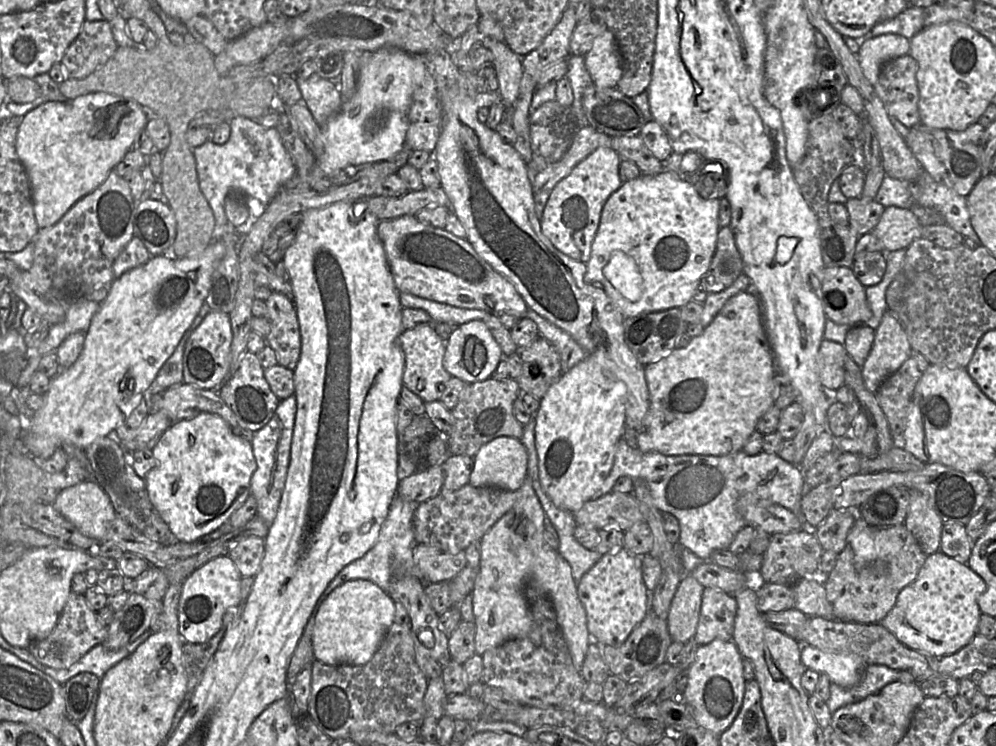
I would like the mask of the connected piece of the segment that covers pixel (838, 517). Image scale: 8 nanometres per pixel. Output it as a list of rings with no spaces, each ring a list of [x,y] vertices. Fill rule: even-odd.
[[[859,508],[833,509],[815,534],[825,551],[840,554],[847,546],[847,537],[856,520],[861,517]]]

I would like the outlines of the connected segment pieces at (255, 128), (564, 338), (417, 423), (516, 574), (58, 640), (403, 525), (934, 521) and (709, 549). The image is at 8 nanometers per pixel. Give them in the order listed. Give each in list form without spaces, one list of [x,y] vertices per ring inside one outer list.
[[[236,116],[230,119],[230,128],[231,134],[225,144],[218,145],[212,140],[208,140],[193,148],[199,186],[213,211],[217,232],[219,228],[227,228],[227,225],[230,225],[225,214],[225,201],[229,194],[236,198],[252,197],[267,206],[284,184],[296,174],[296,166],[283,145],[276,127],[266,127],[250,118]]]
[[[528,308],[526,317],[536,323],[540,336],[552,344],[558,352],[562,373],[568,372],[586,357],[587,352],[569,333],[549,322],[532,309]]]
[[[424,414],[415,415],[403,433],[398,434],[397,475],[400,480],[431,467],[428,464],[428,444],[436,432],[433,423]]]
[[[528,477],[517,491],[518,499],[513,507],[480,540],[480,565],[471,592],[473,596],[473,623],[475,625],[475,654],[482,656],[487,650],[495,648],[508,640],[529,636],[534,629],[534,620],[530,612],[529,602],[524,595],[524,587],[530,581],[550,600],[573,665],[580,671],[592,638],[587,629],[585,609],[577,594],[577,584],[572,576],[569,563],[544,540],[545,513]]]
[[[71,591],[51,634],[43,640],[32,642],[27,649],[38,662],[45,666],[57,670],[67,669],[94,646],[102,644],[106,640],[107,627],[99,622],[97,611],[89,607],[85,595]]]
[[[395,496],[389,507],[389,512],[384,520],[379,537],[374,546],[361,558],[346,565],[328,584],[329,590],[322,594],[308,619],[303,634],[312,636],[316,613],[325,598],[339,585],[354,579],[367,579],[388,592],[389,584],[394,577],[413,576],[423,580],[423,576],[414,563],[413,550],[417,545],[413,530],[413,516],[418,503],[407,501]]]
[[[911,491],[909,512],[904,524],[926,555],[940,550],[944,522],[919,491]]]
[[[620,438],[620,439],[619,439],[619,441],[618,441],[618,442],[617,442],[617,444],[616,444],[616,452],[615,452],[615,456],[614,456],[614,462],[613,462],[613,466],[612,466],[612,468],[611,468],[611,471],[610,471],[610,473],[609,473],[609,475],[608,475],[608,476],[607,476],[607,478],[606,478],[606,479],[605,479],[605,481],[604,481],[604,483],[603,483],[603,485],[602,485],[602,486],[601,486],[601,487],[600,487],[600,489],[599,489],[599,490],[598,490],[598,491],[597,491],[597,492],[596,492],[596,493],[595,493],[595,494],[594,494],[594,495],[593,495],[593,497],[592,497],[592,500],[596,500],[596,499],[598,499],[598,498],[600,498],[600,497],[602,497],[602,496],[604,496],[604,495],[606,495],[606,494],[608,494],[608,493],[610,493],[610,492],[611,492],[611,491],[612,491],[612,487],[613,487],[613,485],[614,485],[614,484],[615,484],[615,482],[616,482],[616,481],[617,481],[617,479],[618,479],[618,478],[620,478],[620,477],[622,477],[622,476],[627,476],[627,477],[630,477],[630,478],[631,478],[631,479],[633,479],[633,480],[635,480],[635,479],[642,479],[642,480],[644,480],[644,481],[645,481],[645,482],[646,482],[646,483],[647,483],[647,485],[648,485],[648,487],[649,487],[649,490],[650,490],[650,493],[651,493],[651,496],[652,496],[652,498],[653,498],[653,500],[654,500],[654,503],[655,503],[655,505],[656,505],[656,507],[657,507],[657,508],[658,508],[658,510],[659,510],[659,511],[660,511],[660,512],[661,512],[661,513],[663,513],[663,514],[665,514],[665,513],[670,513],[670,514],[672,514],[672,515],[674,515],[674,516],[675,516],[675,517],[676,517],[676,518],[677,518],[677,519],[678,519],[678,521],[679,521],[679,525],[680,525],[680,537],[679,537],[679,542],[678,542],[678,544],[677,544],[677,546],[678,546],[678,547],[682,547],[682,548],[685,548],[685,549],[688,549],[688,550],[690,550],[690,551],[691,551],[691,552],[693,552],[693,553],[694,553],[694,554],[695,554],[695,555],[696,555],[696,556],[697,556],[697,557],[698,557],[698,558],[700,558],[700,559],[701,559],[701,560],[704,560],[704,561],[709,561],[709,560],[710,560],[710,557],[711,557],[711,555],[712,555],[712,553],[713,553],[713,552],[714,552],[714,551],[716,551],[716,550],[719,550],[719,549],[728,549],[728,548],[729,548],[729,546],[730,546],[730,544],[731,544],[731,543],[732,543],[732,541],[733,541],[733,540],[734,540],[734,538],[735,538],[735,536],[736,536],[736,534],[737,534],[737,533],[738,533],[738,532],[739,532],[739,531],[740,531],[740,530],[741,530],[741,529],[742,529],[742,528],[744,528],[744,527],[745,527],[745,526],[747,526],[747,525],[748,525],[748,524],[747,524],[747,522],[746,522],[746,521],[745,521],[745,519],[744,519],[744,518],[743,518],[743,517],[742,517],[742,516],[741,516],[741,515],[740,515],[740,513],[739,513],[739,512],[738,512],[738,510],[737,510],[737,501],[738,501],[738,499],[739,499],[739,498],[740,498],[740,496],[742,496],[742,495],[743,495],[743,494],[746,494],[746,493],[752,493],[752,494],[756,494],[756,495],[757,495],[757,496],[759,496],[759,497],[761,497],[761,498],[763,498],[763,499],[767,499],[767,500],[769,500],[769,501],[771,501],[771,502],[773,502],[773,503],[775,503],[775,504],[778,504],[778,505],[780,505],[780,506],[783,506],[783,507],[785,507],[785,508],[787,508],[787,509],[789,509],[789,510],[790,510],[790,511],[792,511],[792,512],[793,512],[793,513],[794,513],[794,514],[795,514],[795,515],[796,515],[796,516],[798,516],[798,517],[799,517],[799,518],[800,518],[800,519],[802,519],[802,520],[803,520],[803,522],[804,522],[804,524],[805,524],[805,526],[804,526],[804,528],[809,528],[809,527],[808,527],[808,526],[806,526],[806,523],[805,523],[805,521],[804,521],[804,517],[803,517],[803,515],[802,515],[802,511],[801,511],[801,499],[802,499],[802,497],[803,497],[803,495],[804,495],[804,493],[805,493],[805,492],[806,492],[806,483],[805,483],[805,478],[804,478],[804,472],[803,472],[803,471],[802,471],[802,470],[801,470],[801,468],[800,468],[800,466],[799,466],[799,465],[793,465],[793,464],[791,464],[791,463],[789,463],[789,462],[787,462],[787,461],[785,461],[785,460],[783,460],[783,459],[782,459],[782,458],[781,458],[781,457],[779,457],[779,456],[778,456],[778,455],[777,455],[777,454],[768,454],[768,453],[766,453],[766,452],[764,452],[764,451],[762,451],[762,452],[760,452],[760,453],[759,453],[759,454],[757,454],[757,455],[748,455],[748,454],[746,454],[746,453],[744,453],[744,452],[743,452],[743,451],[737,451],[737,452],[734,452],[734,453],[731,453],[731,454],[726,454],[726,455],[663,455],[663,454],[661,454],[661,453],[658,453],[658,452],[649,452],[649,453],[643,453],[643,452],[641,452],[641,451],[640,451],[640,450],[639,450],[639,449],[638,449],[638,448],[632,448],[632,447],[630,447],[630,446],[629,446],[629,445],[628,445],[628,444],[627,444],[627,443],[626,443],[626,441],[625,441],[625,440],[624,440],[624,439],[621,439],[621,438]]]

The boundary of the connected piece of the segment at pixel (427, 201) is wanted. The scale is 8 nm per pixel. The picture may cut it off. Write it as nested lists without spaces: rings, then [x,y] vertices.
[[[441,186],[409,191],[402,196],[371,196],[368,199],[367,211],[379,220],[394,219],[405,215],[416,215],[418,211],[430,206],[450,208],[449,198]]]

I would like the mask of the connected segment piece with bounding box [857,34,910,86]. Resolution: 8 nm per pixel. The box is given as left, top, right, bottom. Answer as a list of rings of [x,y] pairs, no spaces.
[[[884,34],[861,40],[857,58],[864,76],[874,86],[884,64],[909,52],[909,39],[898,34]]]

